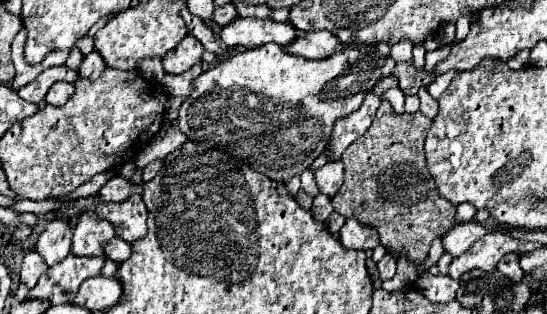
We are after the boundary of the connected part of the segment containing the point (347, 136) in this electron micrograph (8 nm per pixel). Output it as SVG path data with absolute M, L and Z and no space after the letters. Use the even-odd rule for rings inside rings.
M370 91L370 93L366 93L360 109L356 109L354 113L350 113L346 117L340 117L334 123L332 137L330 137L330 143L328 143L328 149L326 149L328 161L340 161L346 147L368 131L368 127L374 121L374 113L376 113L380 101L382 99L374 91Z

